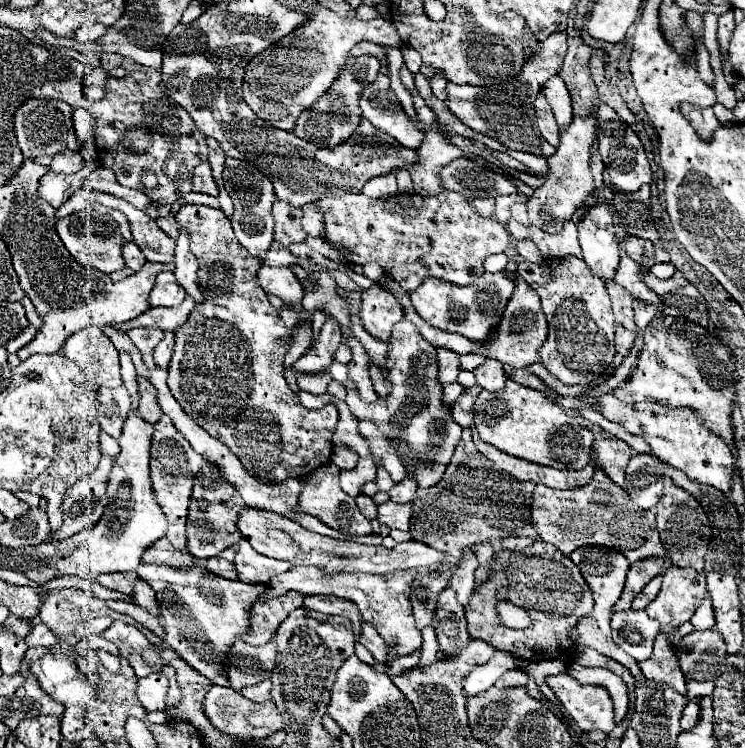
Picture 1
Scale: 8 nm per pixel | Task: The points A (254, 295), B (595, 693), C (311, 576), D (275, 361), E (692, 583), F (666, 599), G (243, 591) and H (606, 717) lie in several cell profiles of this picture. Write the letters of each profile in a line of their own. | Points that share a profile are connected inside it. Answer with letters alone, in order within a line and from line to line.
A D
B H
C
E F
G

